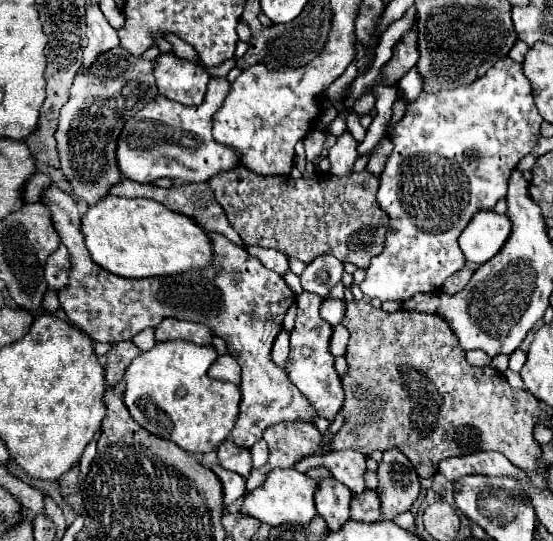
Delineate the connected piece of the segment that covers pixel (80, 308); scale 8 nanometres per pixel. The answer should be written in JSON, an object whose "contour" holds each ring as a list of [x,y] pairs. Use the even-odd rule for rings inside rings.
{"contour":[[[49,188],[43,202],[51,208],[53,224],[67,246],[71,256],[69,284],[59,292],[59,302],[69,320],[75,322],[85,334],[97,342],[121,342],[131,340],[145,328],[155,328],[163,318],[177,318],[189,322],[203,322],[215,336],[227,342],[229,354],[233,354],[241,366],[241,414],[231,432],[231,438],[241,448],[251,448],[263,438],[263,432],[271,424],[279,422],[311,422],[315,424],[315,408],[307,404],[305,396],[291,384],[285,370],[271,360],[271,344],[281,330],[287,308],[295,302],[293,292],[285,280],[267,270],[255,256],[241,246],[229,242],[221,234],[209,232],[215,260],[209,268],[191,270],[177,276],[123,280],[123,276],[111,276],[103,268],[95,266],[87,252],[81,234],[81,214],[75,200],[59,188]]]}

